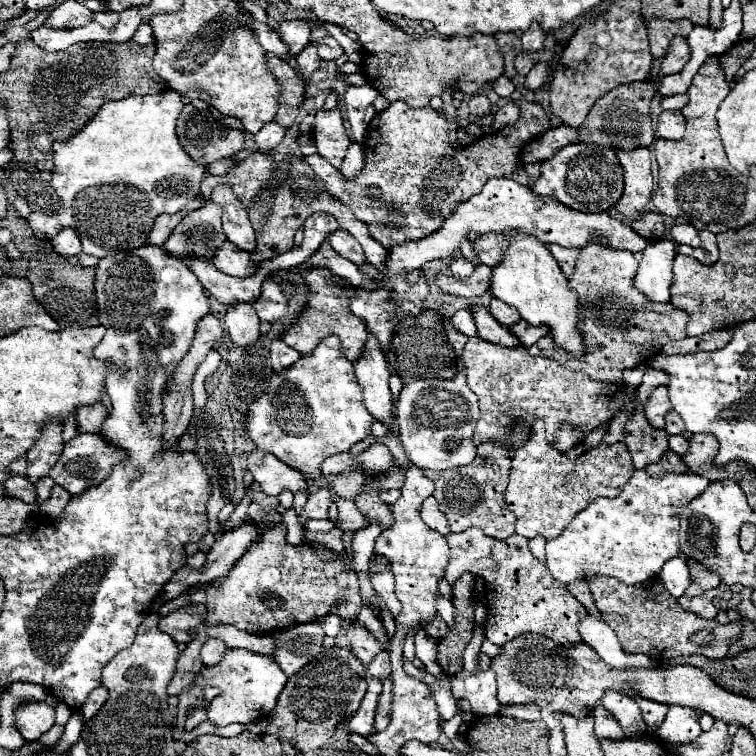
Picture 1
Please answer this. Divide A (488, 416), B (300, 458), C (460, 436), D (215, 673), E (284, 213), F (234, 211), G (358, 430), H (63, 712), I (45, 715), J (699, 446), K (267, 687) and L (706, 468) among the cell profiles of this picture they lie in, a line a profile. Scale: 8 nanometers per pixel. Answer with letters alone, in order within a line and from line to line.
A
B G
C
D K
E
F
H
I
J L

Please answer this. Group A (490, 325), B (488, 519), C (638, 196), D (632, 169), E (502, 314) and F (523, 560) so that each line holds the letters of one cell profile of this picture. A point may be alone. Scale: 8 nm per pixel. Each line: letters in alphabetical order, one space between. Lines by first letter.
A
B
C D
E
F

